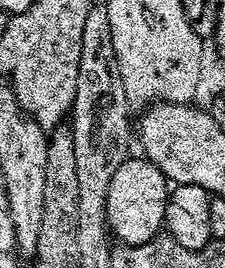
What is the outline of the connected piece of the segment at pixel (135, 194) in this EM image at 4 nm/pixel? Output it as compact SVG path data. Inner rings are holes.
M129 156L122 164L122 168L118 168L118 172L114 172L114 176L110 179L110 190L106 192L106 220L111 237L117 243L126 246L141 246L157 237L164 226L164 213L169 193L170 183L168 179L153 162L149 162L143 156L137 156L137 158Z

